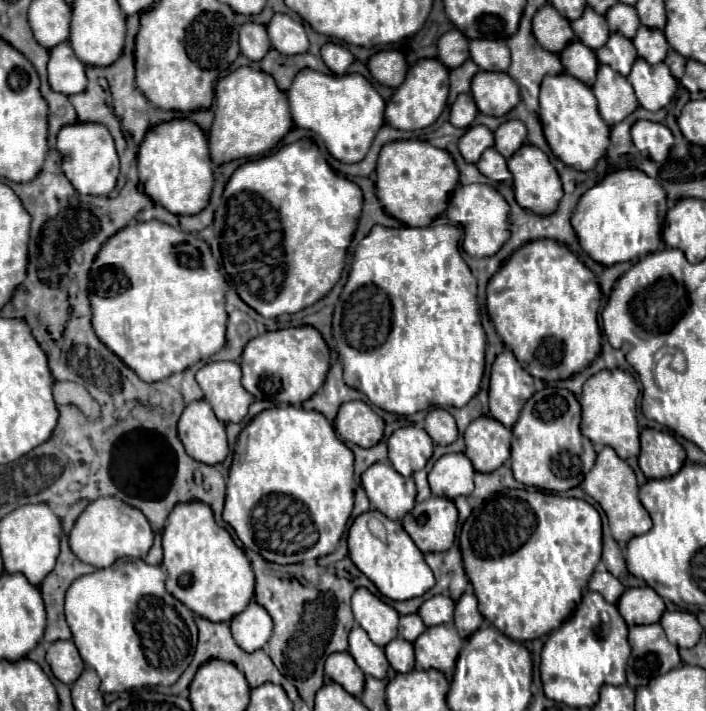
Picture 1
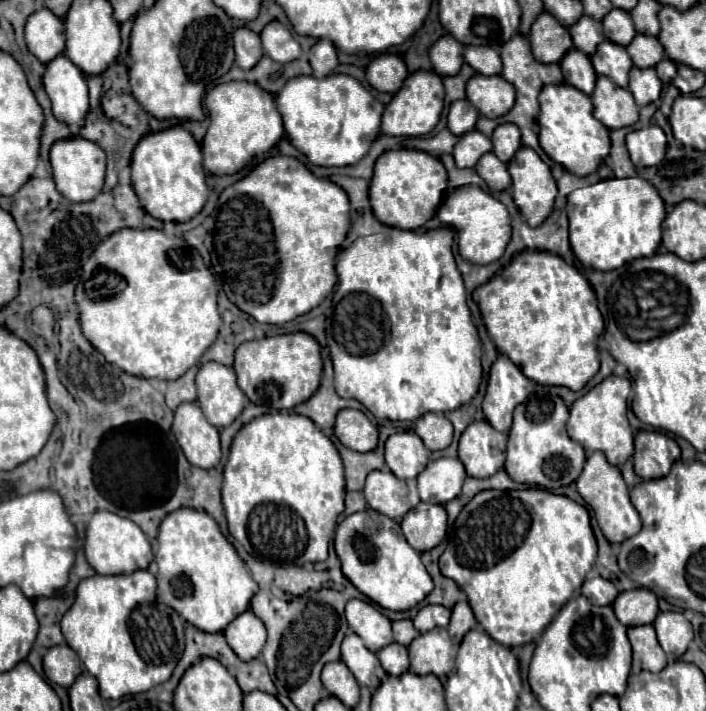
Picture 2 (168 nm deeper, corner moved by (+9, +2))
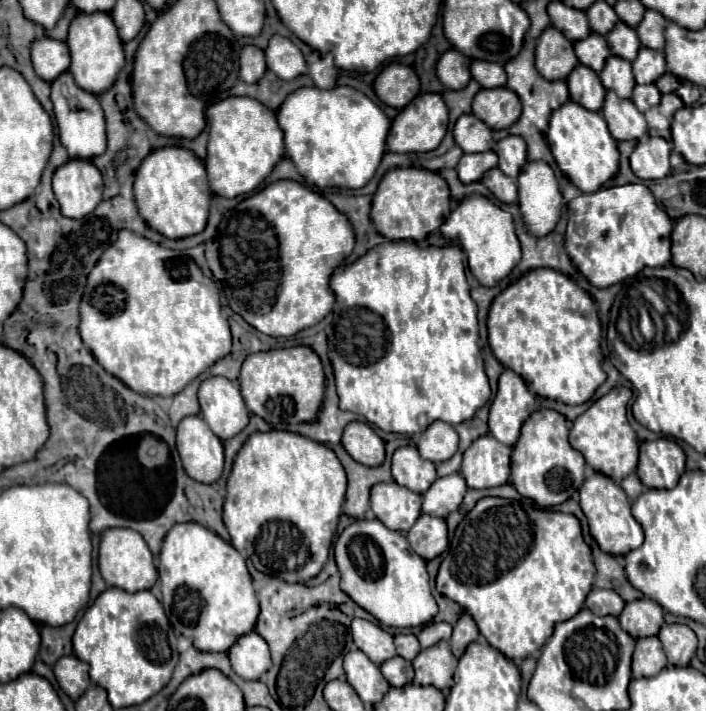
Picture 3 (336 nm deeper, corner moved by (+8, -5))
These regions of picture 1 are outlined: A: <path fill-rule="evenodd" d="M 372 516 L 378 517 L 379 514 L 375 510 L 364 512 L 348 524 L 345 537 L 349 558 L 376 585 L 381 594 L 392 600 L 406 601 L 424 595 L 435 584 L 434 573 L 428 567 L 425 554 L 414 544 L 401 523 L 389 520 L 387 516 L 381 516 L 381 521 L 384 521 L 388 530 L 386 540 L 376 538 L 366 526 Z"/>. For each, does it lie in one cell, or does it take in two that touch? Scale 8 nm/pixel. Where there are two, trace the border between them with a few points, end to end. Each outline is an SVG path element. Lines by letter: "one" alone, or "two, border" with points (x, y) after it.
A: one

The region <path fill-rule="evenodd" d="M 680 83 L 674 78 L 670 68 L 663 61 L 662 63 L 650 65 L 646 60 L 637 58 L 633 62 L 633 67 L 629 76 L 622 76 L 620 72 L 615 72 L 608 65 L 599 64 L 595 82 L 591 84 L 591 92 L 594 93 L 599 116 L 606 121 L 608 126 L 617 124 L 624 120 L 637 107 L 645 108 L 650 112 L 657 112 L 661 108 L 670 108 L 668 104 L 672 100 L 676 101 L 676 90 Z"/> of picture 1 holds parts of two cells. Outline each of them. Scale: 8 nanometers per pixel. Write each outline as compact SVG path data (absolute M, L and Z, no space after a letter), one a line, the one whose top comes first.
M637 58L627 79L636 93L639 107L647 111L670 108L668 104L677 100L675 95L680 83L664 61L650 65L646 60Z
M599 64L591 92L594 93L599 116L608 126L624 120L639 107L636 93L627 77L608 65Z

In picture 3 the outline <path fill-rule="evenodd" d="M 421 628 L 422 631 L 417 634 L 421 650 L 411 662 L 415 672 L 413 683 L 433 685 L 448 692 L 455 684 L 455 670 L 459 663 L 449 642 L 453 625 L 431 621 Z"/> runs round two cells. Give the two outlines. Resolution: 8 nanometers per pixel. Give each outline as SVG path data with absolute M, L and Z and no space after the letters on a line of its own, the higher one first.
M429 622L425 626L421 626L422 631L417 634L421 649L431 647L441 640L451 639L453 632L453 625L445 622Z
M449 640L421 649L411 663L415 672L413 683L433 685L445 692L454 686L459 658L452 653Z

